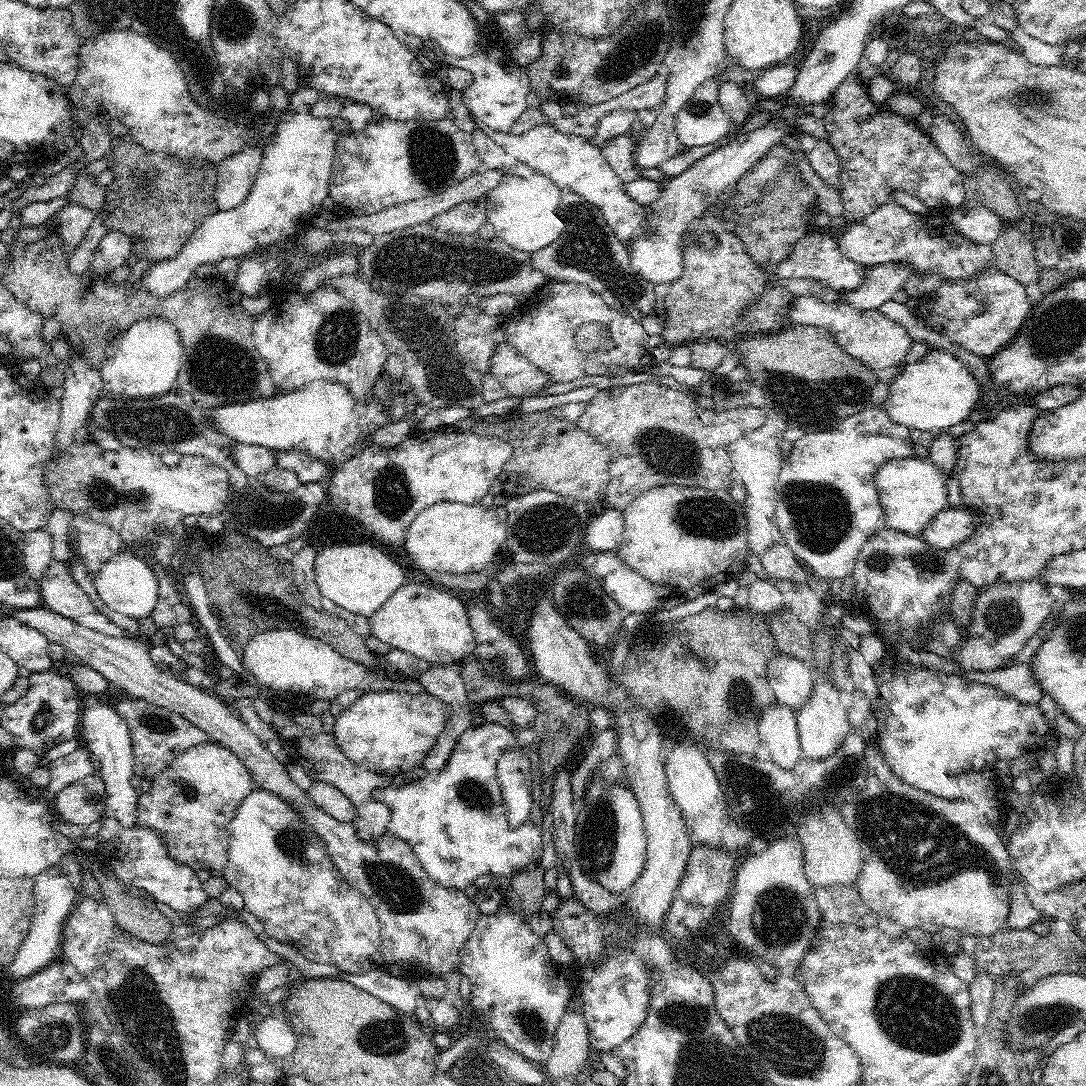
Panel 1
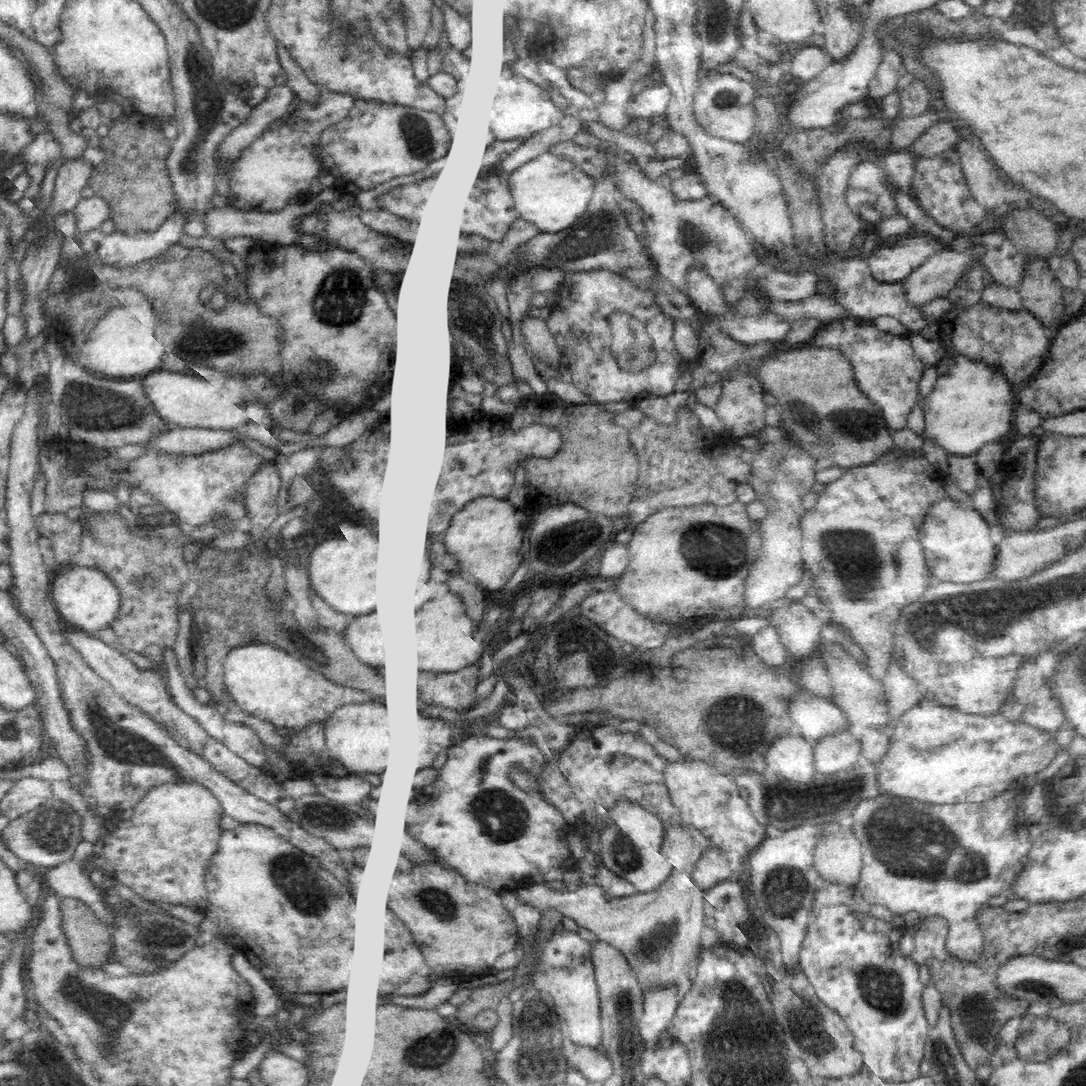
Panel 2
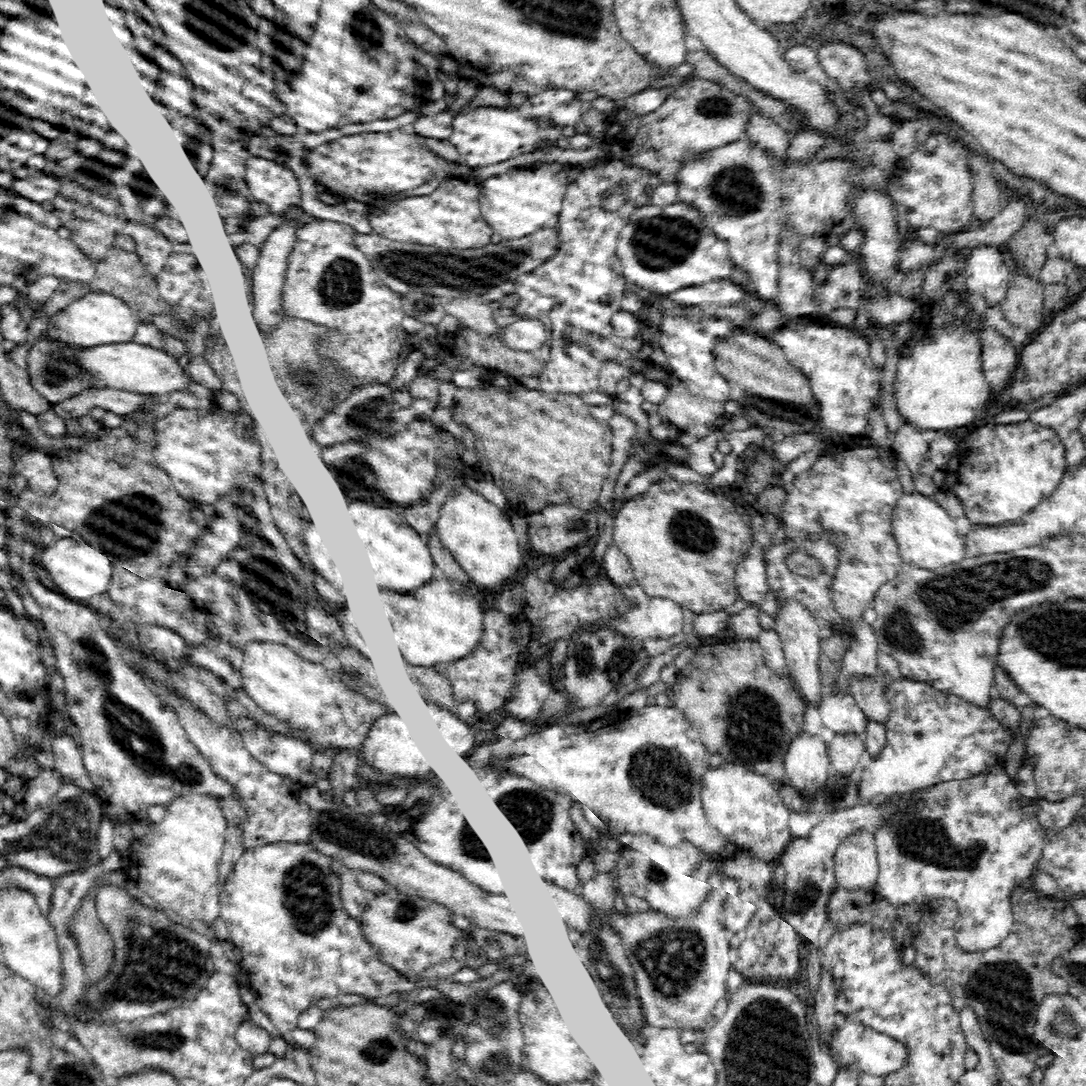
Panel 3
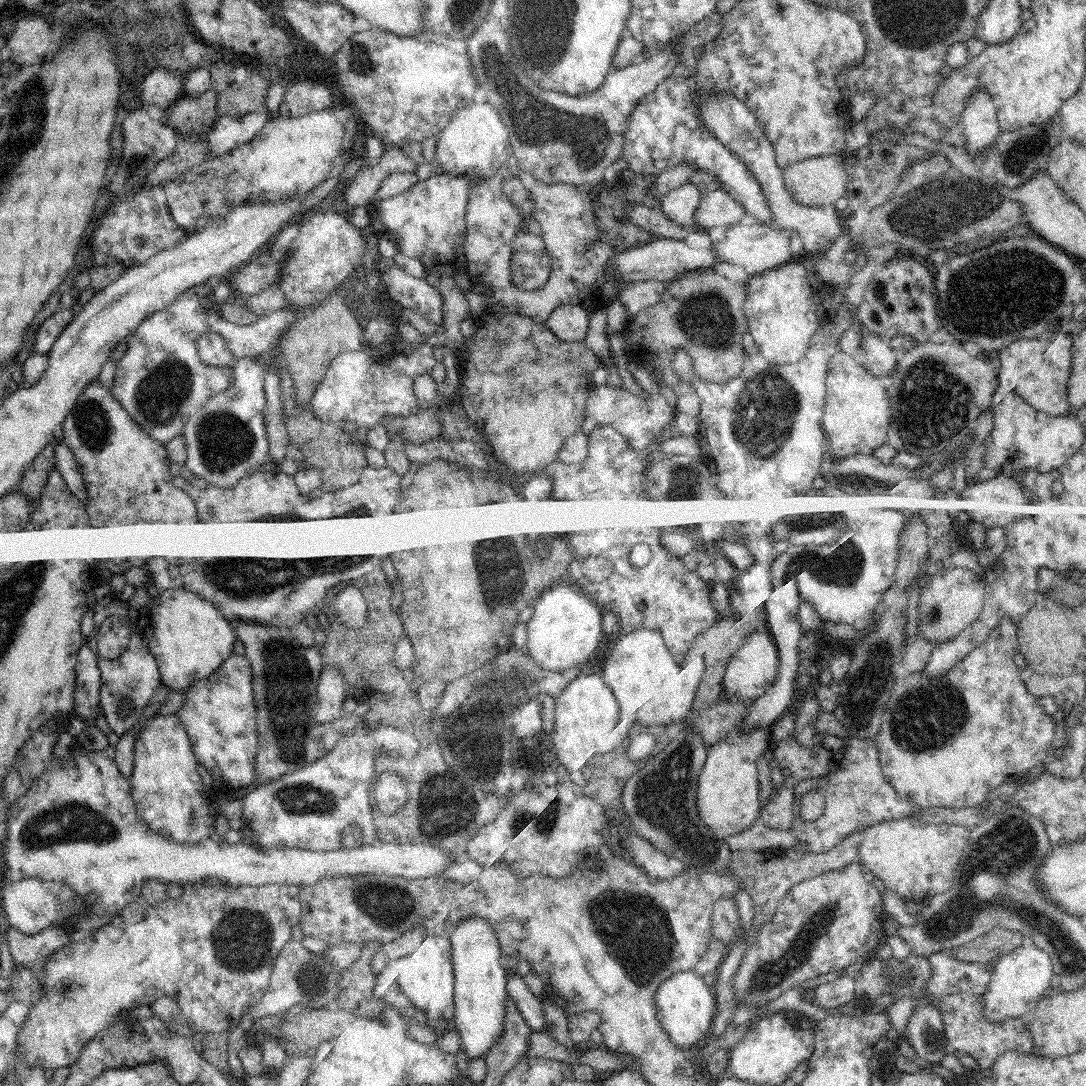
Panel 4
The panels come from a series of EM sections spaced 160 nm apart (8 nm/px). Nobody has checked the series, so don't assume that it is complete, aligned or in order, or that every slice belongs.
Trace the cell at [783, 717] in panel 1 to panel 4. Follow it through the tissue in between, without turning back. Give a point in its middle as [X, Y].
[756, 246]

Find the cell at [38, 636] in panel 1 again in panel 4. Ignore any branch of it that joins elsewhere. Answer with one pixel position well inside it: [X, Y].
[773, 1046]

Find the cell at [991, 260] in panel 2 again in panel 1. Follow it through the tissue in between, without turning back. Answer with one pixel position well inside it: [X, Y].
[981, 225]

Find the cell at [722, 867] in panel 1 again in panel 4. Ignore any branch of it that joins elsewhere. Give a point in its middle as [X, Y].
[875, 354]

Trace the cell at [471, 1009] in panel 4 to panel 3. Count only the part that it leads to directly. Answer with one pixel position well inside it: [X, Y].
[130, 367]

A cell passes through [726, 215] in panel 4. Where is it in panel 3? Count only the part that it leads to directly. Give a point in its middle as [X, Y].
[846, 752]

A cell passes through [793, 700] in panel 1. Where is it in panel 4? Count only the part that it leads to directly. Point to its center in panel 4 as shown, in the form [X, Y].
[679, 204]

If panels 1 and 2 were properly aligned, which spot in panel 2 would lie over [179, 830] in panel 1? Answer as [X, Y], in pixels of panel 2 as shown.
[153, 857]

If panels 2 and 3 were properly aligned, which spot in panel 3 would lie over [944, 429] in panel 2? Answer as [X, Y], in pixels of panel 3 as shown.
[903, 416]

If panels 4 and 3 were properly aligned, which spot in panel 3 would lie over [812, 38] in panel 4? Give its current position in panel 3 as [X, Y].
[990, 893]

